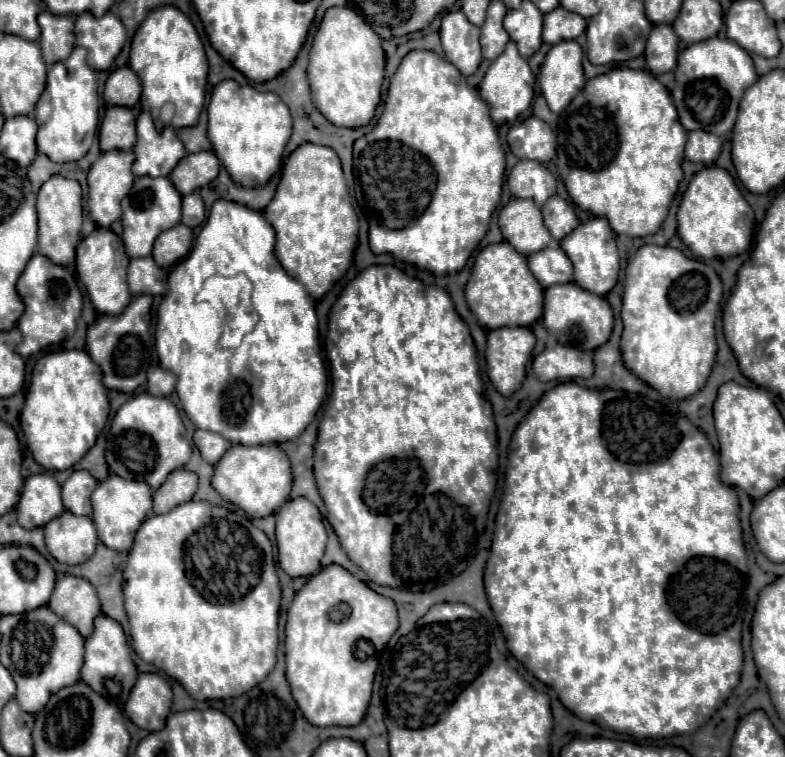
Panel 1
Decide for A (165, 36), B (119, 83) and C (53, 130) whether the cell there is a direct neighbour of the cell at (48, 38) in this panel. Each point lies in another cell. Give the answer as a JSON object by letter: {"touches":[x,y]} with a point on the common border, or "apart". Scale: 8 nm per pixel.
{"A":"apart","B":"apart","C":{"touches":[63,59]}}

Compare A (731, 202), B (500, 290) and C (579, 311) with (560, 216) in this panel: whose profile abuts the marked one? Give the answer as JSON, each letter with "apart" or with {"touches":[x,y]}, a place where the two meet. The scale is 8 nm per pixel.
{"A":"apart","B":"apart","C":"apart"}

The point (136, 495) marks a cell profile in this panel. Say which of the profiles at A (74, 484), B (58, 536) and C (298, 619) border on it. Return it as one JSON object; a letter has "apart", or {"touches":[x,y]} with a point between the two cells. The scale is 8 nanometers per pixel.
{"A":{"touches":[90,499]},"B":{"touches":[95,528]},"C":"apart"}

